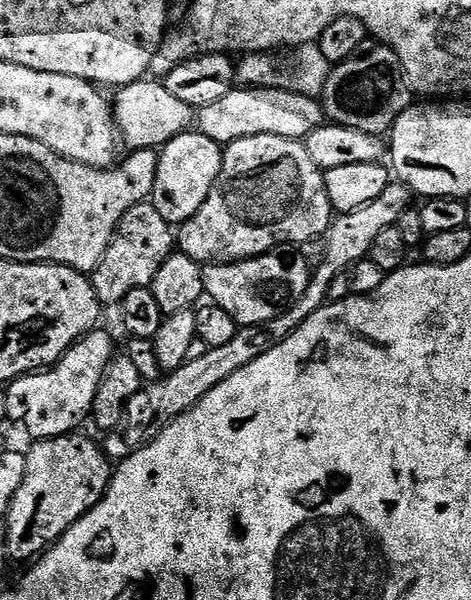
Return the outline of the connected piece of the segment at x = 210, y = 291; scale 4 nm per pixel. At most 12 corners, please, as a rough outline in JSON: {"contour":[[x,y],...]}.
{"contour":[[299,249],[204,266],[237,327],[295,306],[314,270]]}

